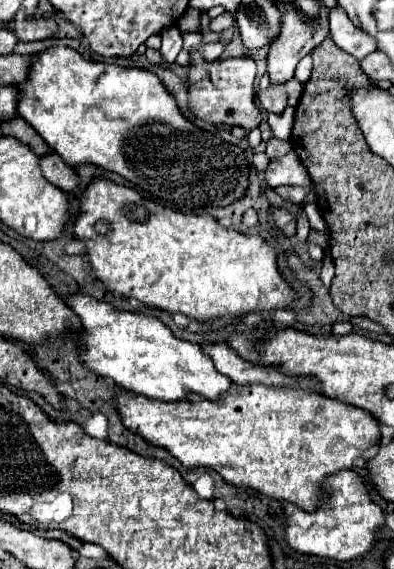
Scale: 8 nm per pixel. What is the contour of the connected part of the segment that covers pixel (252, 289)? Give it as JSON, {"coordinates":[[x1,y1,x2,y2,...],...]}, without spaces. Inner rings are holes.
{"coordinates":[[94,178,84,190,80,198,80,214,74,222,74,234,84,244,90,268,108,292,136,298,146,306,170,314,182,312,192,320,208,320,226,314,240,316,248,312,286,308,294,300,294,292,276,268,274,248,260,236,226,230,210,214,194,216,170,210,154,200,142,198,138,190,114,184,108,178]]}

